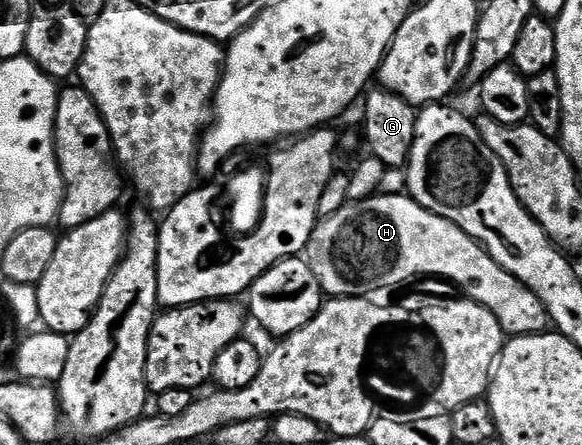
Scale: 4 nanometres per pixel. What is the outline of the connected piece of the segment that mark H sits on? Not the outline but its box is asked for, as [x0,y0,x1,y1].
[303,194,551,337]

